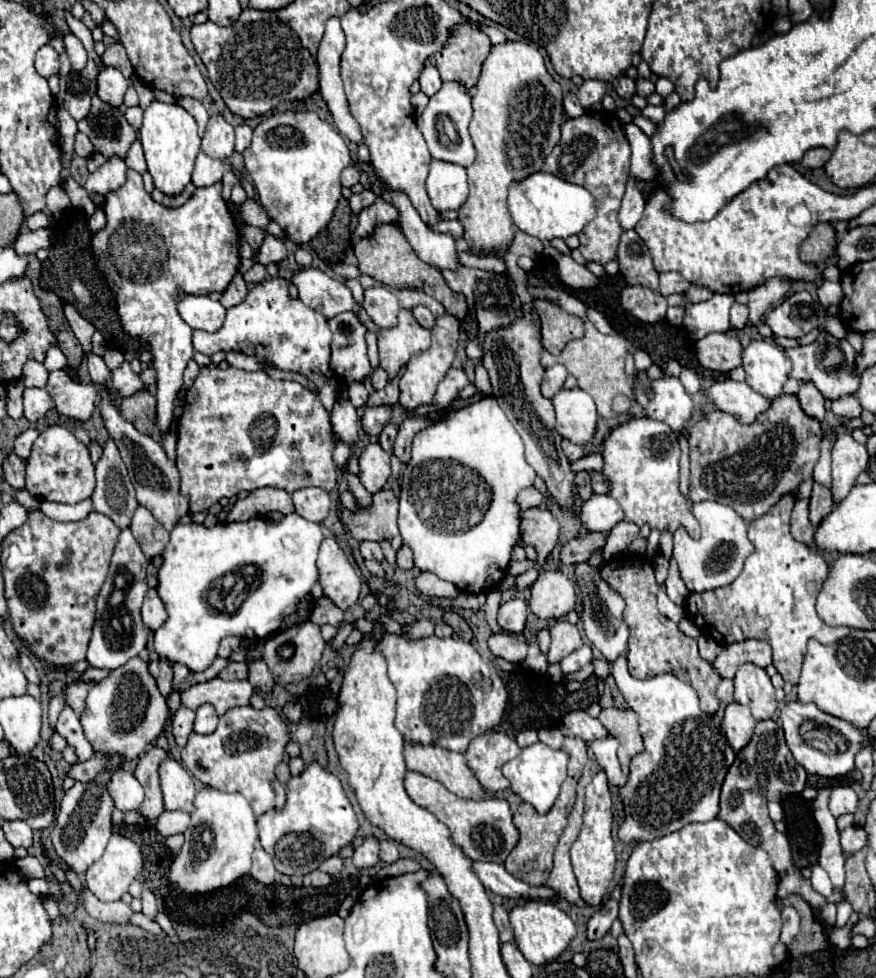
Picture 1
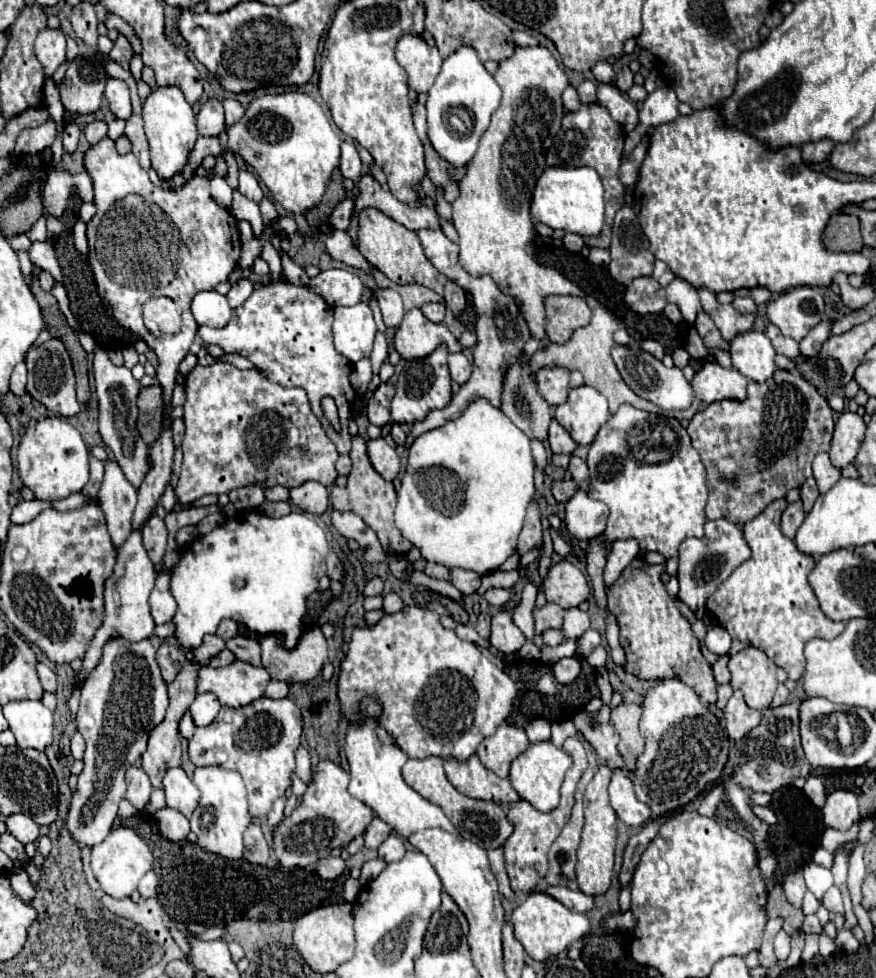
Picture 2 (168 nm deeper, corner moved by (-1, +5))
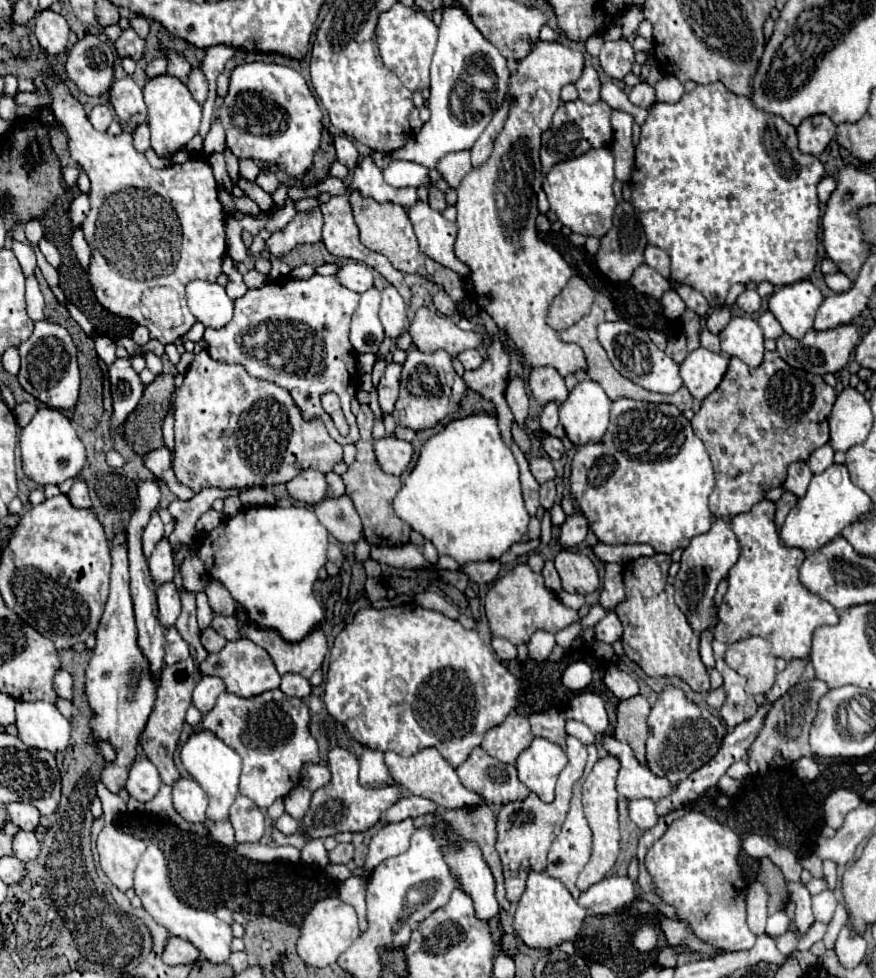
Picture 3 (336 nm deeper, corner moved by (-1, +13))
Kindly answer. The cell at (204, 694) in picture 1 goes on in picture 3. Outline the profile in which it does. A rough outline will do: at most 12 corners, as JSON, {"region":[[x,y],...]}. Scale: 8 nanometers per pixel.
{"region":[[229,641],[201,663],[237,697],[277,689],[269,653]]}

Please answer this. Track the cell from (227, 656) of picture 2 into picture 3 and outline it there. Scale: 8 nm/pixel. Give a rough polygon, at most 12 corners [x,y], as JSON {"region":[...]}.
{"region":[[211,627],[201,631],[201,643],[209,653],[227,645]]}

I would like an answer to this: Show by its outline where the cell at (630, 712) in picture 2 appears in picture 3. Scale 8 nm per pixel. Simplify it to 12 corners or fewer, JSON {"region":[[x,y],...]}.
{"region":[[643,695],[617,707],[615,739],[629,743],[645,763],[647,715],[651,705]]}

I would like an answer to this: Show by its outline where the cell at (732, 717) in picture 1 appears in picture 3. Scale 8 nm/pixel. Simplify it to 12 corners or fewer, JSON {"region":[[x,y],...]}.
{"region":[[721,659],[727,691],[721,717],[733,729],[757,713],[755,699],[745,693],[743,677]]}

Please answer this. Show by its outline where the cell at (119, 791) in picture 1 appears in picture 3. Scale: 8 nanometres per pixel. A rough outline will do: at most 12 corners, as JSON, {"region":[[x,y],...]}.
{"region":[[137,757],[127,793],[149,803],[161,785],[157,767]]}

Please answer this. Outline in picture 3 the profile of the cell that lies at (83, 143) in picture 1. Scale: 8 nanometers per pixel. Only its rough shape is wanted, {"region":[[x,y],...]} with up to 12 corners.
{"region":[[97,105],[89,121],[95,129],[107,131],[113,113],[107,105]]}

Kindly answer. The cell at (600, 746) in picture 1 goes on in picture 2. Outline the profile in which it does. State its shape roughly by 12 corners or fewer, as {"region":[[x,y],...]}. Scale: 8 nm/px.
{"region":[[615,769],[609,795],[617,817],[643,827],[651,809],[633,791],[633,783]]}

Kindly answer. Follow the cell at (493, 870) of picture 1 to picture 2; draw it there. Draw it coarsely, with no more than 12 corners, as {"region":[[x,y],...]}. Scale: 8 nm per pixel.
{"region":[[549,887],[547,893],[567,909],[587,913],[595,907],[591,895],[565,887]]}

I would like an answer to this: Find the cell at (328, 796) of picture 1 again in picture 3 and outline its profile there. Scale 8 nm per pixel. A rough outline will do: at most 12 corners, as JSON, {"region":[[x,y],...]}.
{"region":[[331,749],[331,781],[299,821],[307,839],[367,831],[403,795],[361,787],[359,761]]}

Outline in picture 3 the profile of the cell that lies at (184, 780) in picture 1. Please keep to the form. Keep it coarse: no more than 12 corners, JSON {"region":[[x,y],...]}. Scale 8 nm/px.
{"region":[[195,779],[173,783],[173,807],[189,823],[205,821],[209,797]]}

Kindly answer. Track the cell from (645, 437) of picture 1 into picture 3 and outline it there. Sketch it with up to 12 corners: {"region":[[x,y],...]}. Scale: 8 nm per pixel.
{"region":[[625,397],[571,493],[607,545],[685,549],[715,487],[675,405]]}

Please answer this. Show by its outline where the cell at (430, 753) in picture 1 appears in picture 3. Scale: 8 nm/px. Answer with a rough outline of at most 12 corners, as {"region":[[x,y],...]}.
{"region":[[481,747],[455,771],[487,805],[523,801],[515,765]]}

